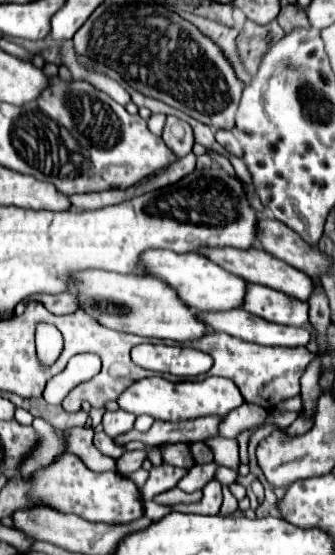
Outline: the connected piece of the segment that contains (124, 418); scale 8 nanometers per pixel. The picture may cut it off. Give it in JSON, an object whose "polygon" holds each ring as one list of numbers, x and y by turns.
{"polygon":[[107,411,103,415,103,427,105,427,105,433,115,439,117,435,123,435,127,433,129,429,133,429,133,423,135,423,135,415,133,413,127,413,127,411]]}

